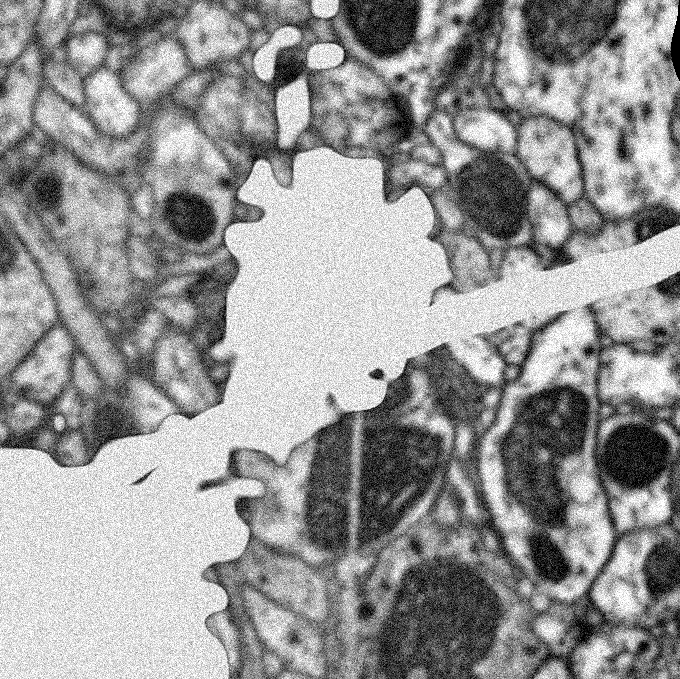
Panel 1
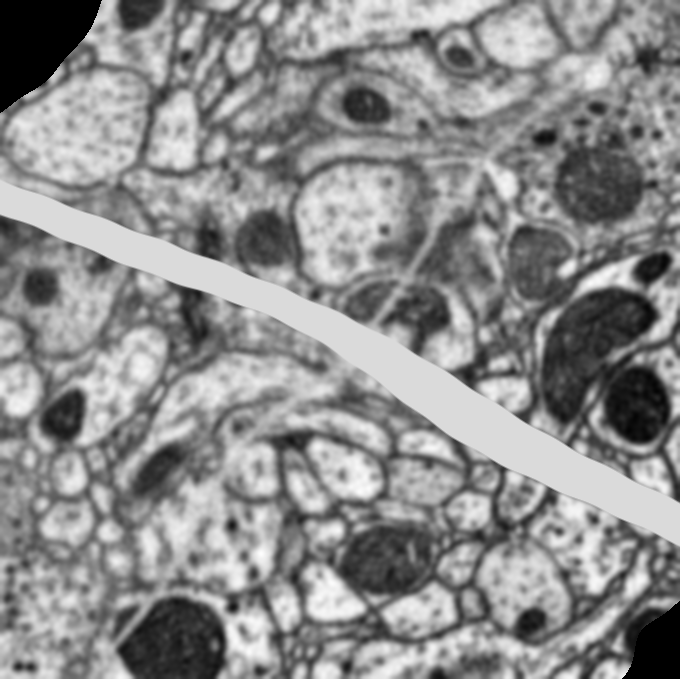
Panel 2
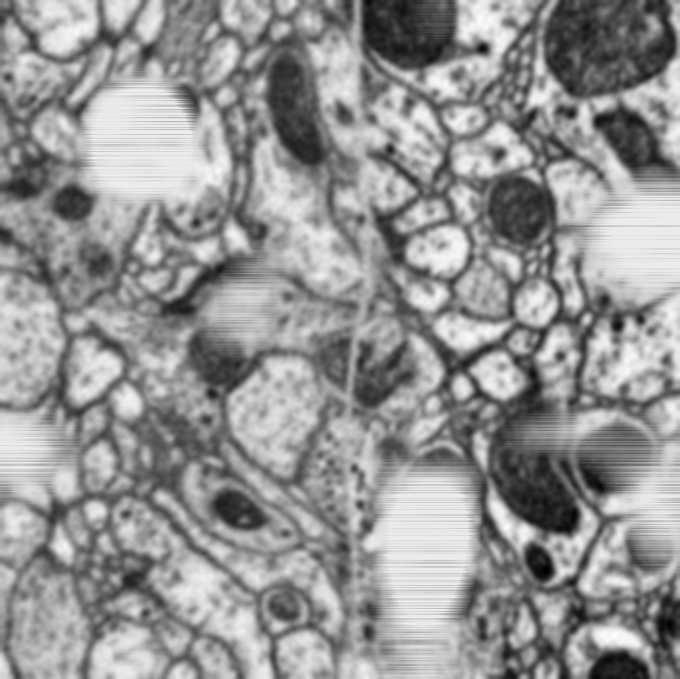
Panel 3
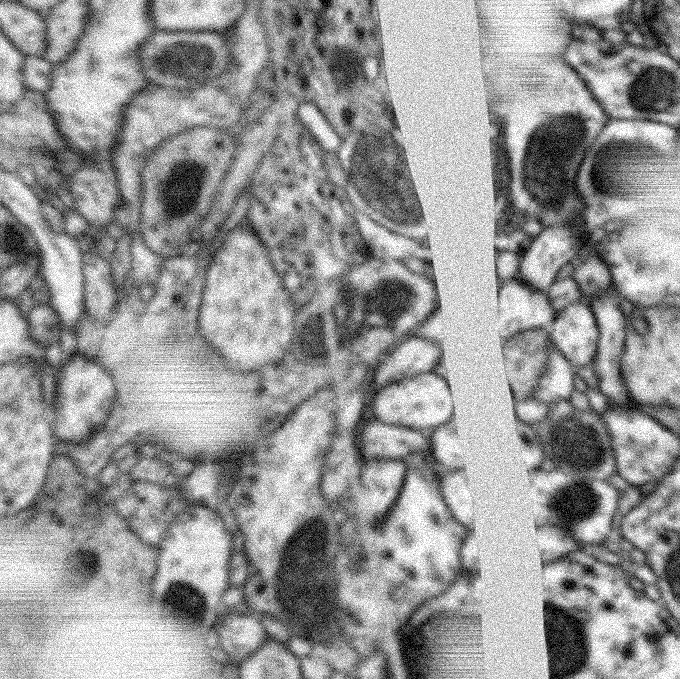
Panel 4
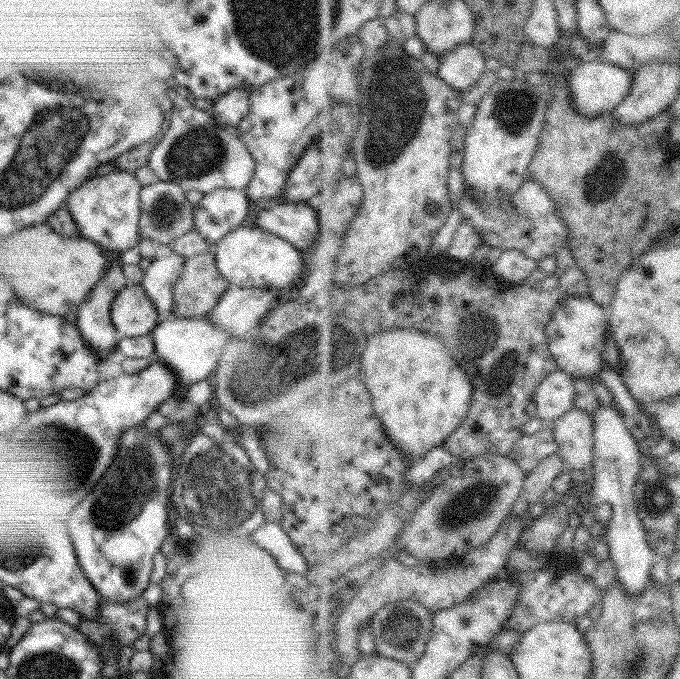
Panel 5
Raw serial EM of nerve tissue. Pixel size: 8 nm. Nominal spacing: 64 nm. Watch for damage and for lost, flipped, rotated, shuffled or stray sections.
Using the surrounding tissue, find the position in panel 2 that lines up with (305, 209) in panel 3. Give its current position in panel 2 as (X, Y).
(210, 401)

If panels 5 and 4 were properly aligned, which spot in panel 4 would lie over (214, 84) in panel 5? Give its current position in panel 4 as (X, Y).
(577, 570)

